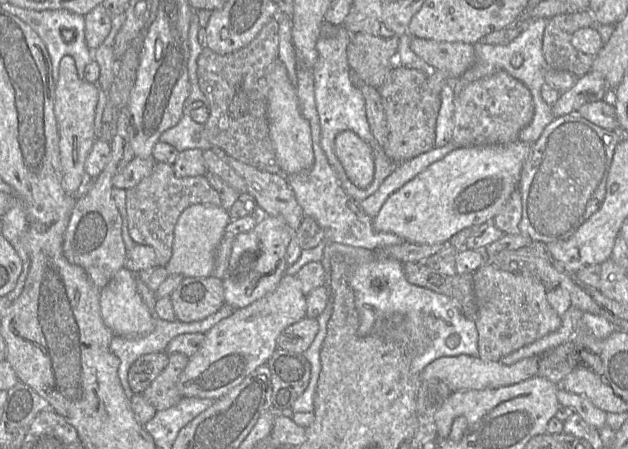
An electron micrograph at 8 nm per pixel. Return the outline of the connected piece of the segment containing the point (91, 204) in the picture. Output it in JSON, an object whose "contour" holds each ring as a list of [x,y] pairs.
{"contour":[[[127,106],[118,111],[116,134],[110,142],[110,159],[102,172],[94,178],[91,188],[77,196],[63,236],[62,251],[65,258],[70,263],[81,266],[100,290],[124,267],[127,253],[121,234],[122,219],[111,196],[111,190],[113,177],[135,157],[130,145],[128,123]]]}

